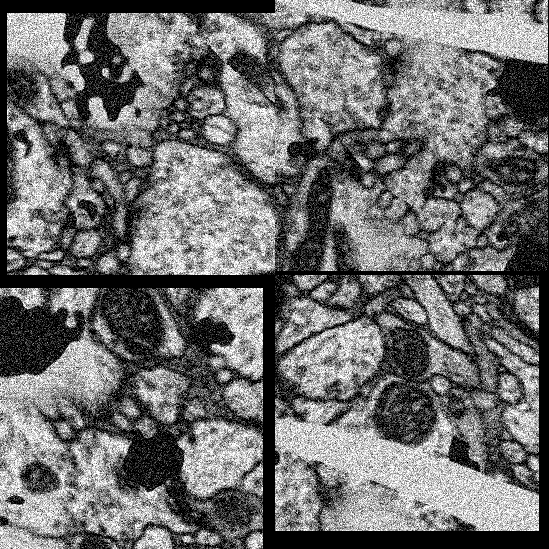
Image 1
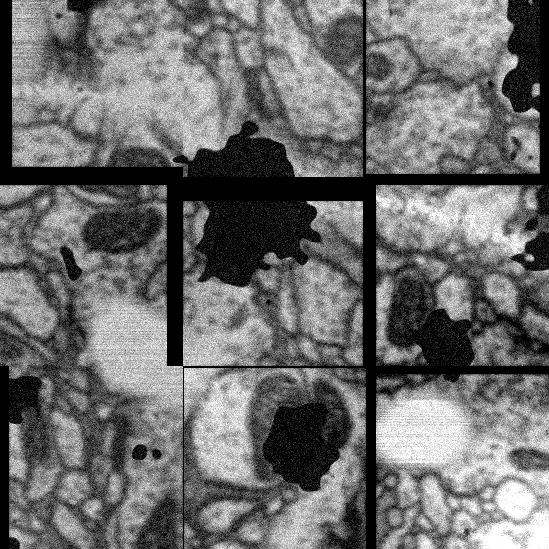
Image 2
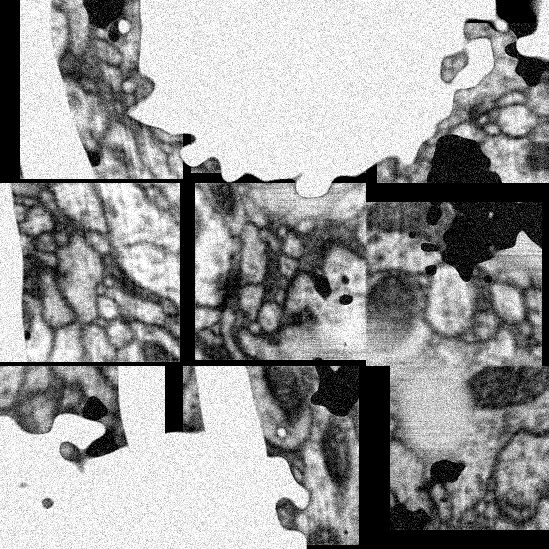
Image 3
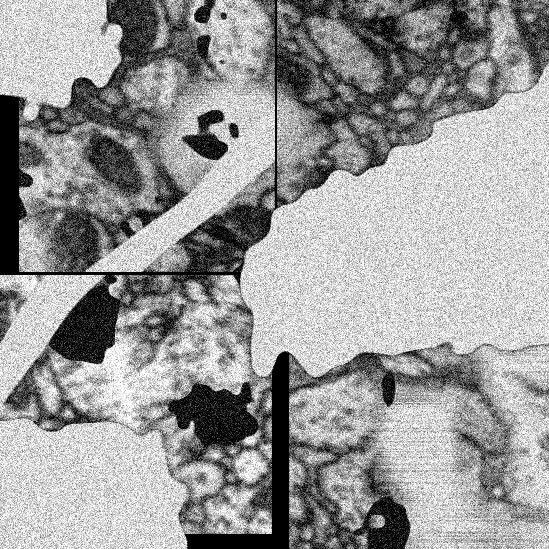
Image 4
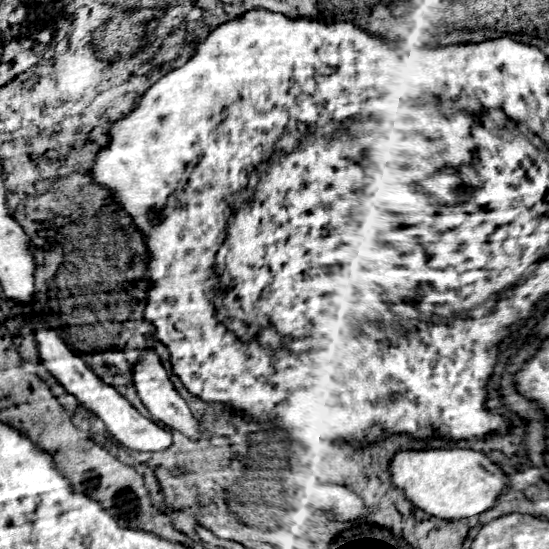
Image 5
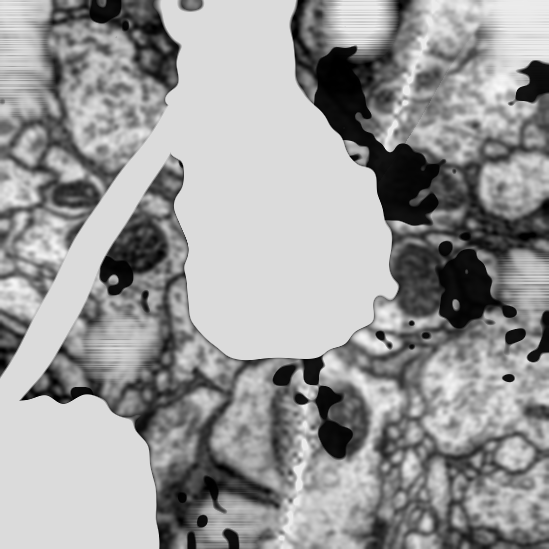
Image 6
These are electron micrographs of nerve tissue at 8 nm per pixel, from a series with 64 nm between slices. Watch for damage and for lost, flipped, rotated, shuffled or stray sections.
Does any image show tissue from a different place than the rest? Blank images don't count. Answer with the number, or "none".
5

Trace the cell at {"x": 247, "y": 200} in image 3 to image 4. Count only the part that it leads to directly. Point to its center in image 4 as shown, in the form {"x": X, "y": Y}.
{"x": 370, "y": 127}

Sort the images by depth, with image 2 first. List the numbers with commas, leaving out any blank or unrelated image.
2, 6, 3, 4, 1

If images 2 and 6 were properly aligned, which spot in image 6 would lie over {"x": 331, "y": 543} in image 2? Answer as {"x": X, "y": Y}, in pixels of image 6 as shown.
{"x": 351, "y": 540}

